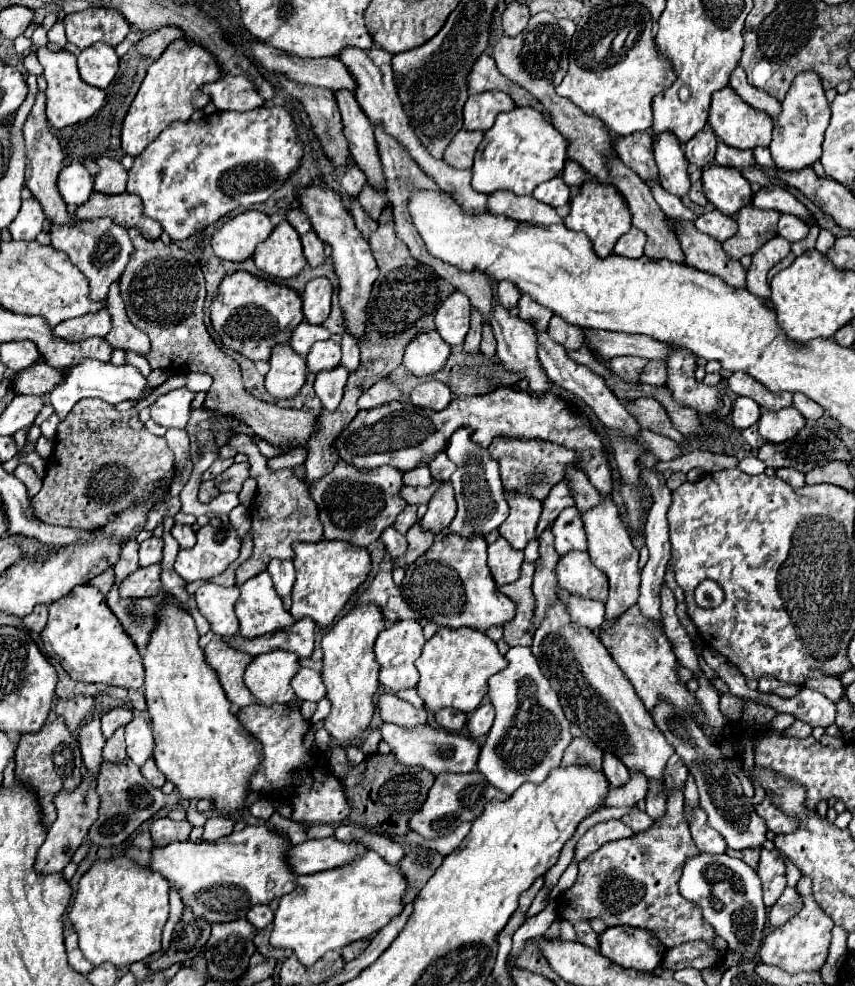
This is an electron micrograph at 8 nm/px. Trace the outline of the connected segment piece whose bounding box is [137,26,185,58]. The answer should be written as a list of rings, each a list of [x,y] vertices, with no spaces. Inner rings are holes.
[[[165,26],[165,28],[159,28],[155,32],[151,32],[149,36],[145,36],[139,44],[137,44],[137,52],[143,54],[143,56],[151,56],[151,58],[159,58],[161,52],[173,42],[173,40],[179,40],[179,38],[185,38],[185,32],[177,26]]]

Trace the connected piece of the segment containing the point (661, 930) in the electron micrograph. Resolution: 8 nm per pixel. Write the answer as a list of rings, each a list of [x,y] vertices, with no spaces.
[[[671,756],[667,762],[667,788],[677,788],[667,798],[667,818],[663,822],[655,822],[651,830],[643,834],[635,834],[631,838],[615,840],[603,844],[597,852],[589,854],[579,864],[577,882],[557,898],[557,914],[559,918],[569,920],[571,924],[579,920],[601,918],[607,926],[633,926],[643,928],[655,934],[655,938],[671,948],[669,944],[683,944],[691,940],[703,940],[711,944],[719,952],[719,960],[723,960],[727,952],[727,942],[719,938],[711,924],[705,922],[699,906],[689,902],[679,894],[679,878],[687,858],[699,854],[689,824],[683,818],[683,784],[687,780],[687,766],[679,756]]]

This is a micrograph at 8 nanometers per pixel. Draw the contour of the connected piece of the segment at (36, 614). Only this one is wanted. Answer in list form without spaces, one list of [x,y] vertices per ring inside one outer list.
[[[45,604],[43,606],[35,606],[35,610],[27,618],[23,618],[25,628],[31,630],[31,632],[41,632],[45,622],[47,622],[47,606]]]

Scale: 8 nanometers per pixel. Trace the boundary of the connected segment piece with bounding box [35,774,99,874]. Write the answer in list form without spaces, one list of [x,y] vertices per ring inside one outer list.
[[[85,774],[81,786],[75,792],[71,792],[71,794],[57,794],[53,798],[53,802],[55,802],[55,808],[57,808],[57,820],[49,826],[47,838],[45,838],[43,846],[37,852],[35,870],[39,874],[57,874],[57,872],[61,872],[71,862],[73,852],[85,842],[87,830],[95,822],[97,808],[99,808],[99,796],[95,794],[95,778]]]

